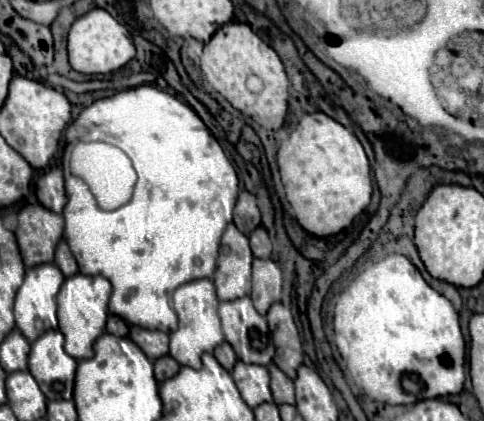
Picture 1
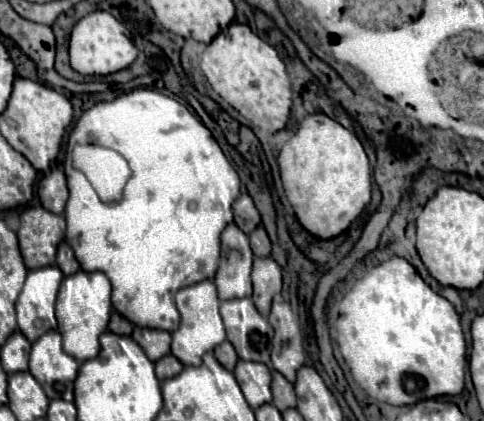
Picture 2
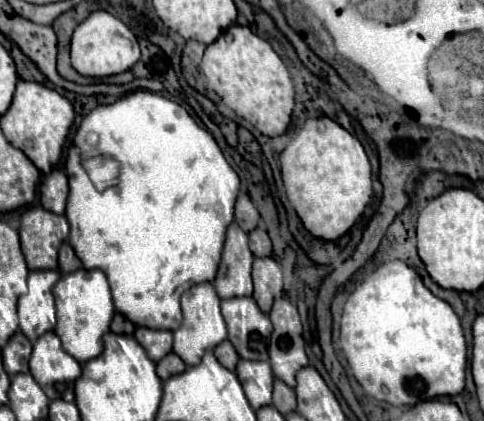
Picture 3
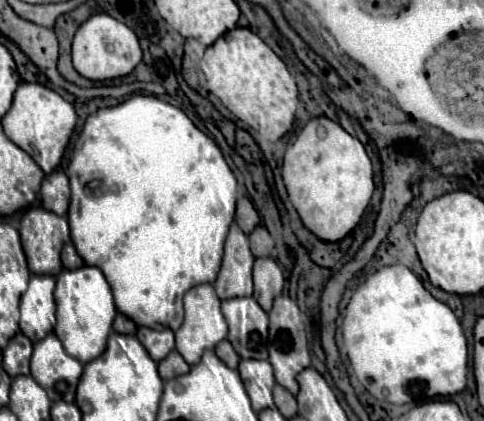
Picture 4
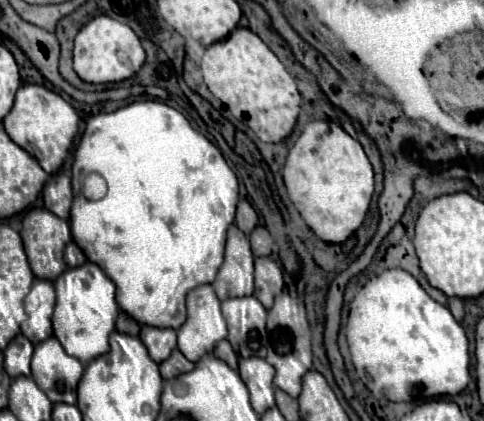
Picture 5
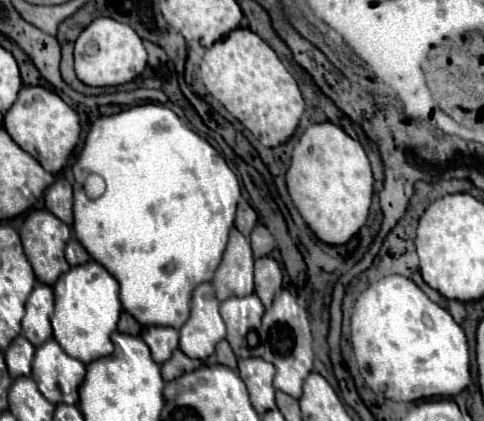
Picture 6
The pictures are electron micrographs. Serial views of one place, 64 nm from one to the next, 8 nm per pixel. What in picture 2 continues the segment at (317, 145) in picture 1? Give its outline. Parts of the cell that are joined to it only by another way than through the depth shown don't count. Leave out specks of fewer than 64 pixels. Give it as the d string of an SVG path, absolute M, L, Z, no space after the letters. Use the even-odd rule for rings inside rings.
M310 114L278 154L286 196L300 224L318 238L334 238L350 228L371 200L372 168L356 138L326 114Z

